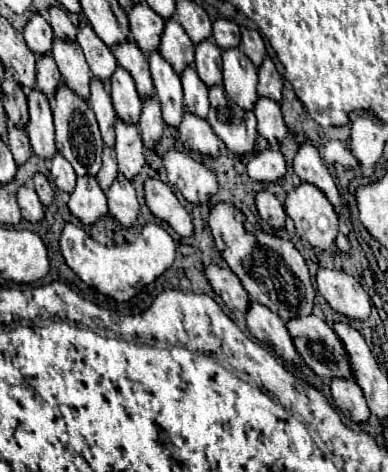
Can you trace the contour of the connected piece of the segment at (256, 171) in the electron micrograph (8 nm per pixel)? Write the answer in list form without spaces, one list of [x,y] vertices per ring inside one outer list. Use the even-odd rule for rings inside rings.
[[[264,149],[248,159],[248,175],[254,181],[276,183],[286,175],[286,161],[278,149]]]

